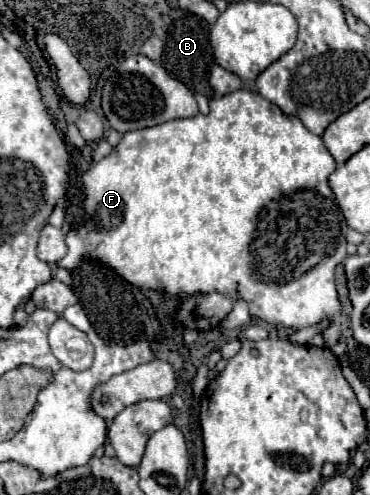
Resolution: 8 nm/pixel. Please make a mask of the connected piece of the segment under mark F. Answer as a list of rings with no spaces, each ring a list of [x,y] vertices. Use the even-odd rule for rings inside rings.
[[[239,89],[235,93],[223,95],[223,97],[213,97],[209,101],[211,113],[209,115],[195,115],[191,119],[173,119],[165,121],[163,125],[139,129],[125,133],[123,139],[115,145],[113,153],[95,161],[85,173],[83,173],[83,189],[85,189],[85,221],[81,227],[71,227],[65,235],[67,241],[67,255],[57,263],[59,267],[73,271],[77,269],[77,261],[81,257],[93,259],[95,263],[101,263],[107,269],[113,269],[121,279],[127,283],[141,287],[141,289],[151,289],[159,293],[167,293],[177,301],[183,301],[187,297],[195,297],[199,293],[211,293],[219,291],[231,301],[243,299],[249,305],[249,311],[253,317],[271,323],[271,325],[283,325],[289,329],[303,329],[317,325],[323,319],[335,319],[341,315],[341,301],[339,293],[335,289],[335,267],[343,261],[345,253],[345,233],[347,233],[347,223],[337,207],[335,195],[327,183],[327,177],[335,171],[335,161],[331,153],[323,147],[321,137],[313,135],[297,117],[283,115],[283,111],[269,103],[267,99],[259,97],[257,93],[249,89]],[[235,215],[267,215],[267,217],[249,217],[245,219],[245,227],[239,227],[235,239],[231,239],[233,231],[233,217]]]

